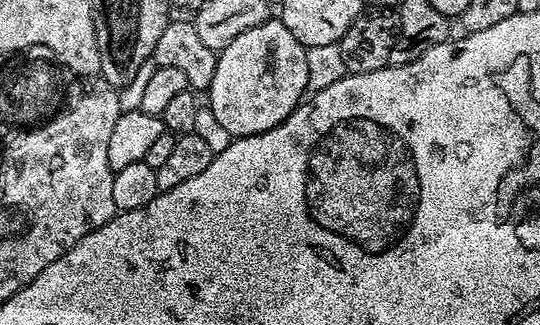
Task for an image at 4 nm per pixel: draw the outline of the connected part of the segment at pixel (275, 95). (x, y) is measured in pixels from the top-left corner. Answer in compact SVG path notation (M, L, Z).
M270 20L255 28L247 28L247 32L235 36L235 40L231 40L231 44L227 44L227 48L220 50L217 55L215 77L211 79L207 91L207 109L215 112L215 120L219 120L219 124L223 124L223 128L227 128L233 138L255 136L283 124L283 120L291 116L293 109L301 105L309 90L308 55L306 46L295 36L291 36L289 29L279 20Z

